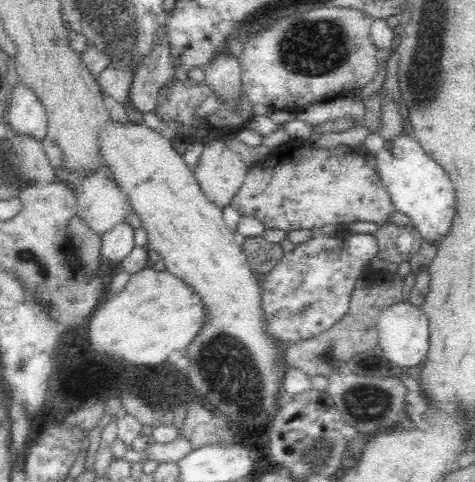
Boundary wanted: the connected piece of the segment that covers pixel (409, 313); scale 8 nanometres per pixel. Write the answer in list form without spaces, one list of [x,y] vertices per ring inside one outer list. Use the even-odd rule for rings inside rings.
[[[401,301],[382,310],[376,323],[379,347],[394,366],[404,369],[421,365],[429,349],[429,319],[420,307]]]

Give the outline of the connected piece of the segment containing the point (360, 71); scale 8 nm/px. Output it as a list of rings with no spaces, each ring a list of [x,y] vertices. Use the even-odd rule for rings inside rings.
[[[320,7],[278,18],[251,37],[238,58],[243,94],[255,109],[263,105],[295,114],[312,103],[328,101],[347,91],[364,88],[378,70],[378,49],[371,40],[372,21],[367,13],[348,7]]]

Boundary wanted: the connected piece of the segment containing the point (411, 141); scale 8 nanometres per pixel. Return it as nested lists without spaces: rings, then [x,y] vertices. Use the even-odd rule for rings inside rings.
[[[400,133],[386,140],[376,154],[377,170],[396,211],[406,214],[422,240],[439,245],[449,234],[456,214],[455,188],[448,173],[432,160],[413,136]]]

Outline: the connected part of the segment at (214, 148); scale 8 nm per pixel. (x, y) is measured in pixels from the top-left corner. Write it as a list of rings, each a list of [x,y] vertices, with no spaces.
[[[224,139],[205,143],[199,160],[193,173],[201,191],[210,202],[224,208],[243,185],[248,160],[233,152]]]

